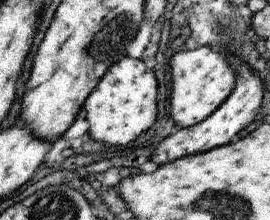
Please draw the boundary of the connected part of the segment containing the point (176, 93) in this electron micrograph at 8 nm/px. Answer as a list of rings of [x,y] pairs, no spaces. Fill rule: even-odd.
[[[210,48],[176,52],[168,60],[166,72],[172,74],[172,82],[166,86],[166,94],[170,98],[168,108],[176,130],[192,128],[212,116],[212,112],[216,112],[216,108],[220,108],[220,104],[224,104],[224,100],[232,94],[236,84],[236,70],[232,70],[232,64]]]

